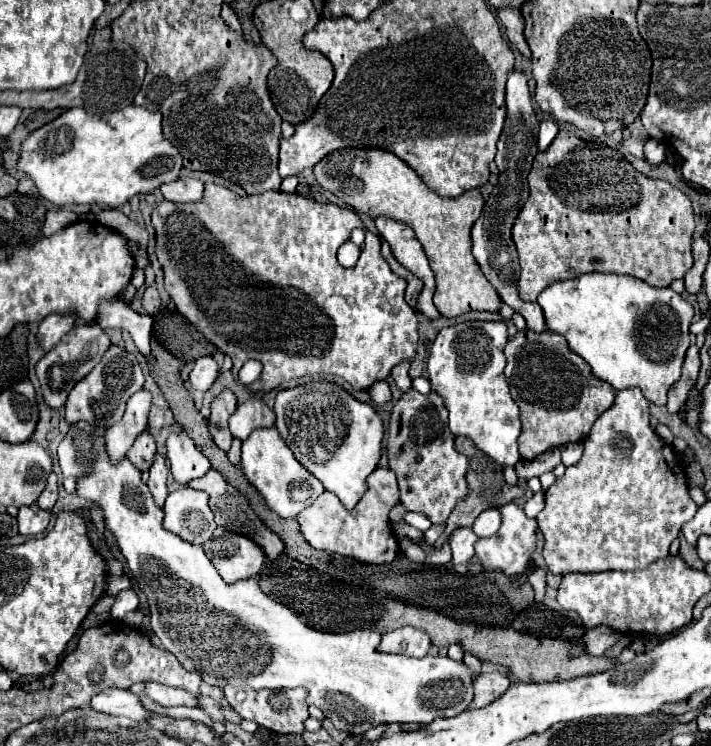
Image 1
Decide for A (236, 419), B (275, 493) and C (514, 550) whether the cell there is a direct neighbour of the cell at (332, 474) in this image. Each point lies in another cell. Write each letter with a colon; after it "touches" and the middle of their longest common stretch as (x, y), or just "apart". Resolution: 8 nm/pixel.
A: touches (275, 417)
B: touches (298, 460)
C: apart

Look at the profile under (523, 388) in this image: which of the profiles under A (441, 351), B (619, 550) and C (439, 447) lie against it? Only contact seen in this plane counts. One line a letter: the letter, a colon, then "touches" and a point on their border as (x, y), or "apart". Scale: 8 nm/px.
A: touches (512, 398)
B: touches (600, 415)
C: apart

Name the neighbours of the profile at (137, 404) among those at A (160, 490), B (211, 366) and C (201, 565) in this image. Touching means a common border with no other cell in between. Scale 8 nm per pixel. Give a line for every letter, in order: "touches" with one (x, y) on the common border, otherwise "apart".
A: apart
B: apart
C: touches (106, 451)

